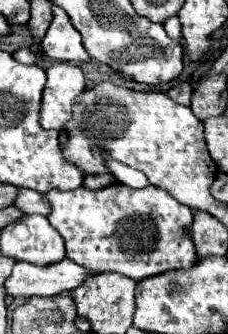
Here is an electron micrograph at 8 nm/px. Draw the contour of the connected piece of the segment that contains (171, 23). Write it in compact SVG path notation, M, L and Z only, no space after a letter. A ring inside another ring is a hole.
M177 16L169 18L163 26L165 26L165 32L167 32L173 40L181 40L181 22L179 22Z

